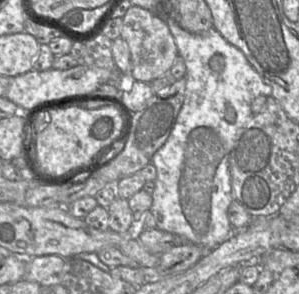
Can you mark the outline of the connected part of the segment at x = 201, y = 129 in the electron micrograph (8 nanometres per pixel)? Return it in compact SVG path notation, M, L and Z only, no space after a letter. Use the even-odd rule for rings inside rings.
M166 19L166 23L168 24L169 29L174 37L178 49L178 54L183 58L186 65L186 90L184 102L175 120L170 135L164 145L156 151L151 160L151 163L156 168L157 177L155 180L155 188L152 192L153 202L150 211L156 219L158 229L177 234L181 236L184 241L194 243L203 247L206 251L210 251L223 243L227 238L229 238L235 230L229 222L227 213L228 208L233 201L231 176L229 172L230 153L233 150L236 141L241 134L241 128L243 128L246 123L253 117L253 113L251 110L252 101L259 95L271 96L272 88L262 80L261 76L251 66L243 52L239 48L230 44L214 27L212 27L205 33L193 34L182 29L171 19Z

